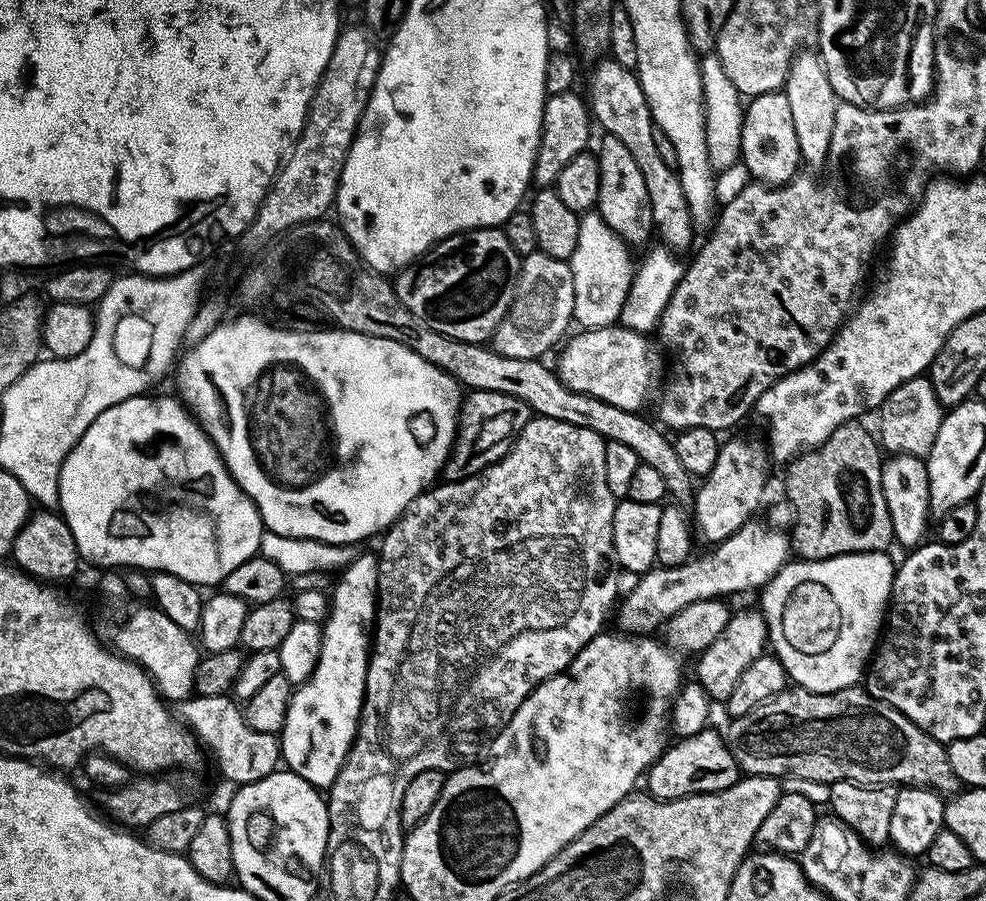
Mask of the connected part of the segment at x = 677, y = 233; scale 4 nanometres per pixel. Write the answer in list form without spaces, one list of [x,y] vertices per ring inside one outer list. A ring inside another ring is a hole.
[[[600,58],[593,64],[596,65],[588,76],[586,91],[590,115],[599,127],[600,124],[604,127],[607,135],[618,138],[618,142],[630,150],[634,162],[638,162],[638,170],[642,170],[642,178],[646,181],[646,194],[650,198],[654,232],[664,239],[661,240],[663,247],[677,253],[684,252],[692,244],[692,213],[688,211],[688,200],[684,196],[677,169],[667,164],[662,154],[658,154],[657,129],[652,123],[652,111],[640,80],[633,69],[623,68],[611,58]]]

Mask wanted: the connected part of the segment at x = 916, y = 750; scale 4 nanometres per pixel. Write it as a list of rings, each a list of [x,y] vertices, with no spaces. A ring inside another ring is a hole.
[[[792,686],[762,706],[750,710],[750,714],[735,717],[731,723],[726,731],[728,748],[734,754],[741,773],[750,776],[797,776],[810,779],[817,786],[830,785],[839,780],[853,780],[855,784],[869,786],[919,786],[941,794],[955,793],[961,787],[960,779],[950,766],[947,747],[914,726],[910,718],[874,698],[860,686],[837,692],[807,692],[802,687]]]

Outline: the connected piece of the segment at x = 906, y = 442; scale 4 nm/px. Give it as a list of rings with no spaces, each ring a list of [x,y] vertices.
[[[927,375],[915,376],[902,382],[902,386],[891,392],[878,409],[878,440],[883,451],[888,454],[927,458],[930,446],[934,446],[934,438],[938,438],[938,426],[942,426],[944,413],[945,409],[938,402],[938,394],[934,394],[934,386]]]

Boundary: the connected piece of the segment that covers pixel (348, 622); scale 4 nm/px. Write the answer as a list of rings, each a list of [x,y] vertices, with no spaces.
[[[360,554],[339,573],[330,591],[327,619],[320,633],[320,656],[314,670],[293,691],[286,722],[278,733],[280,755],[287,771],[302,777],[318,790],[331,788],[356,737],[364,705],[370,633],[376,619],[379,559]]]

